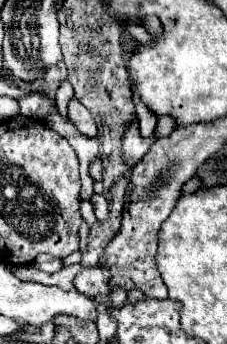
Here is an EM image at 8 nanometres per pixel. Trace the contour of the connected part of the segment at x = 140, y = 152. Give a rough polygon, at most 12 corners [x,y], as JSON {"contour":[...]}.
{"contour":[[138,125],[126,129],[124,159],[134,165],[154,143],[142,139]]}

